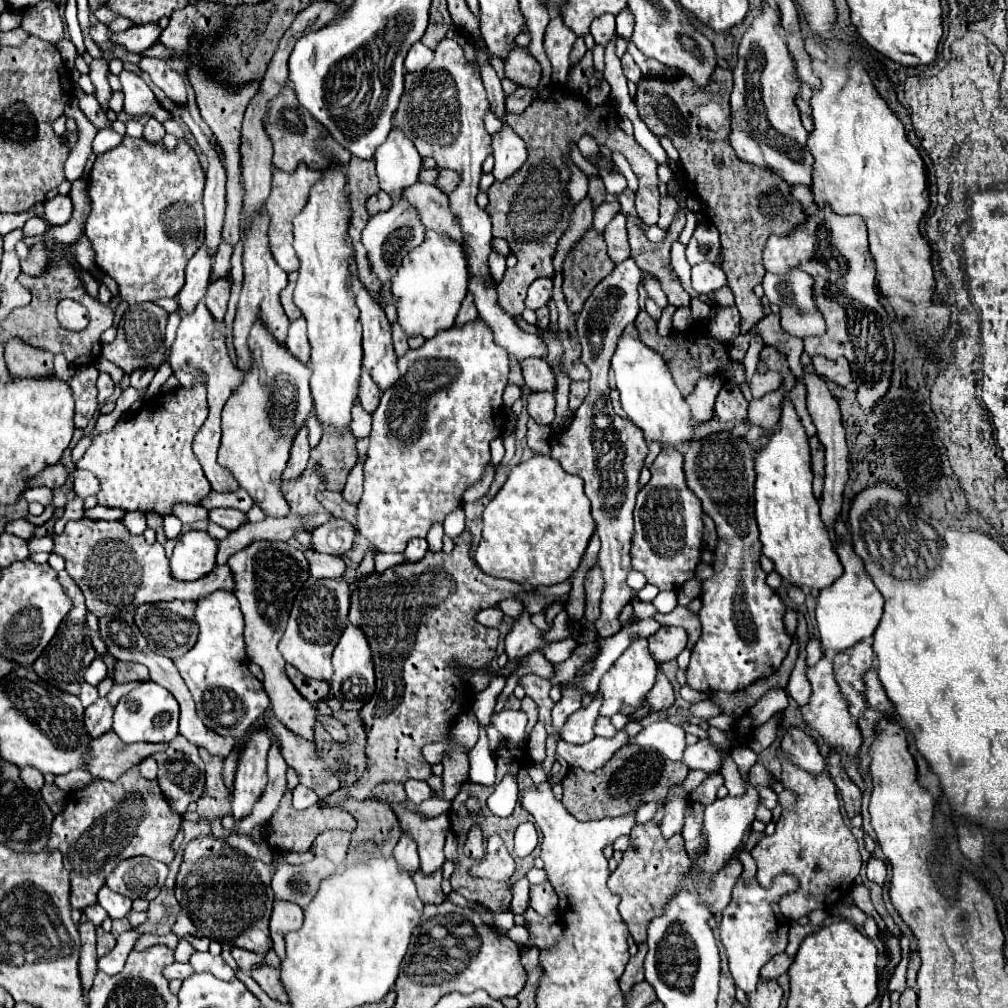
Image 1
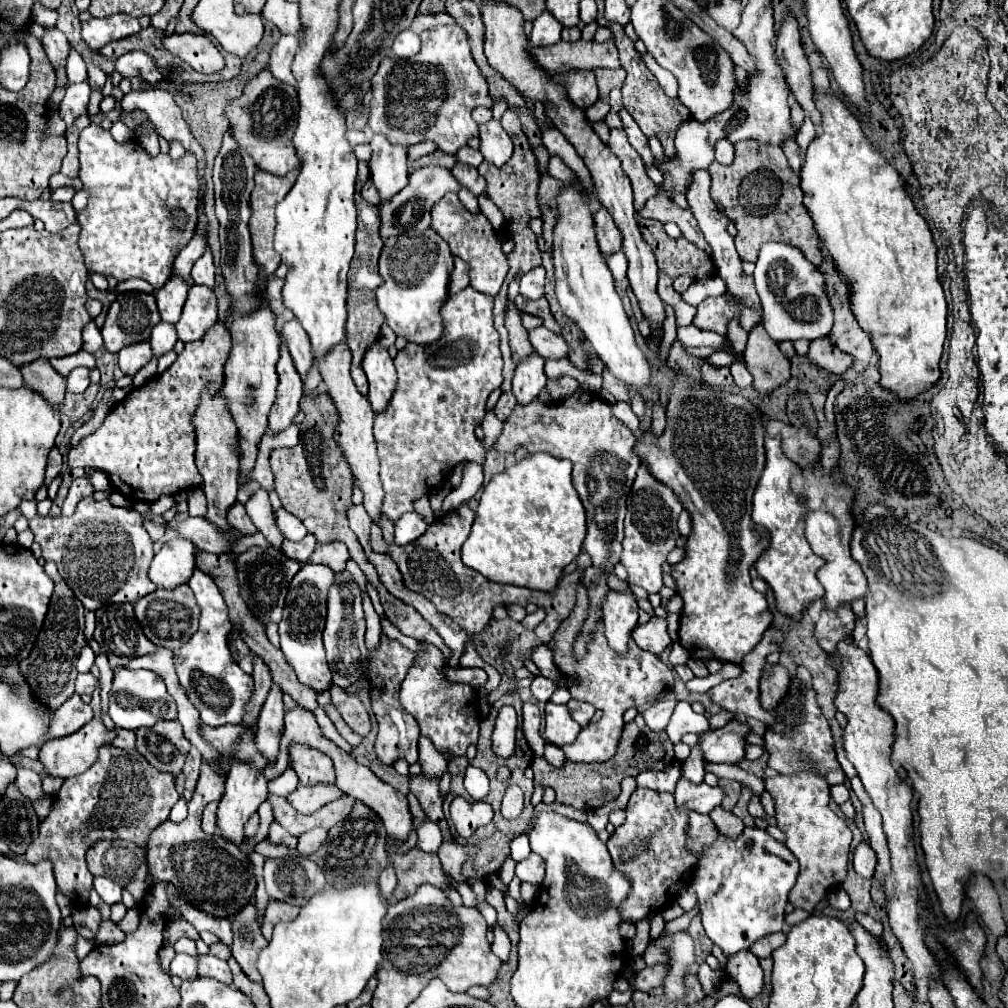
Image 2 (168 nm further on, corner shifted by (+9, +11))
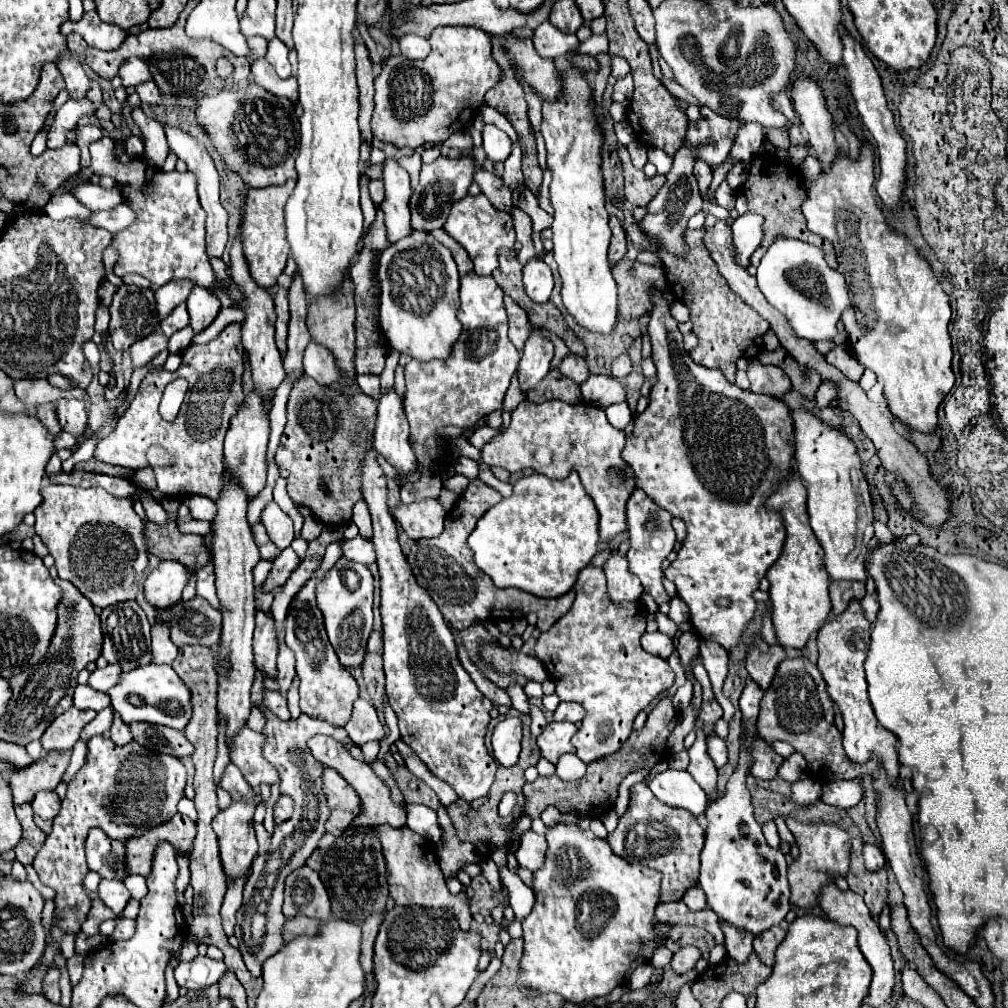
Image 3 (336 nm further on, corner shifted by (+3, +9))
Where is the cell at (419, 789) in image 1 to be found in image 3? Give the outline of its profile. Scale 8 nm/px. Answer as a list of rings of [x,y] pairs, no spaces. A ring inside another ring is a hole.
[[[408,805],[408,827],[412,831],[416,831],[418,835],[438,843],[442,837],[442,831],[438,827],[438,819],[436,819],[436,811],[424,807],[424,805]]]

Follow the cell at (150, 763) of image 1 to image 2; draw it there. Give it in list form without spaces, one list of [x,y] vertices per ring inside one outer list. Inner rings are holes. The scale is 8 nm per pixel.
[[[116,729],[118,731],[118,737],[114,739],[114,747],[120,747],[124,751],[130,751],[130,749],[136,749],[136,733],[134,731],[126,731],[126,729]]]

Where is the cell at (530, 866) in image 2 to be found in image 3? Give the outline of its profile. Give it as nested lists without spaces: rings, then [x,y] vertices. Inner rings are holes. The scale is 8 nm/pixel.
[[[532,829],[526,831],[522,837],[520,837],[520,845],[516,849],[516,859],[522,867],[534,871],[534,869],[540,869],[542,863],[544,863],[544,853],[546,853],[546,839],[544,835],[538,835],[534,833]]]

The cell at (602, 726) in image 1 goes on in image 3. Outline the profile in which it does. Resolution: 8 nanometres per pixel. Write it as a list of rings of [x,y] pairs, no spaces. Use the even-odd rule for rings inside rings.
[[[560,703],[558,709],[554,711],[554,721],[570,721],[570,723],[580,723],[584,719],[584,709],[578,703]]]

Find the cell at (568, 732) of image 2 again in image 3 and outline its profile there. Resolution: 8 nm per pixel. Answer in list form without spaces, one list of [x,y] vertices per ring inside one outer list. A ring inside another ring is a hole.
[[[562,721],[562,723],[548,723],[548,727],[538,737],[540,755],[548,759],[550,763],[558,763],[558,757],[564,753],[574,753],[574,747],[570,743],[572,735],[576,733],[576,725]]]

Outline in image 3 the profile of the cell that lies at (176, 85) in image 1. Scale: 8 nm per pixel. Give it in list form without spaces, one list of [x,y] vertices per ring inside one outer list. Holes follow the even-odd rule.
[[[128,57],[122,65],[120,65],[120,71],[118,71],[120,79],[122,79],[122,85],[124,87],[130,87],[130,85],[138,85],[142,81],[148,81],[152,75],[148,71],[148,65],[144,61],[140,61],[138,57]]]

